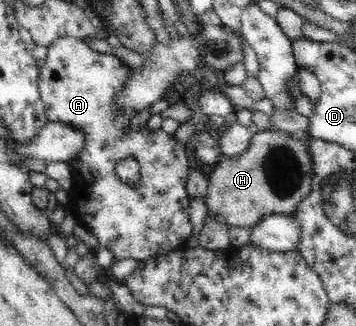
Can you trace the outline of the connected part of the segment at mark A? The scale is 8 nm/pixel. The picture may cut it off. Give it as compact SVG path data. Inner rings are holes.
M72 36L56 38L48 47L44 67L39 69L39 93L46 109L48 122L72 126L74 130L84 130L86 139L76 157L67 161L75 183L73 213L82 226L87 227L100 246L108 248L119 259L158 257L159 253L172 251L178 246L191 242L192 223L190 222L191 198L187 193L187 181L192 161L188 145L180 143L173 135L164 131L149 131L147 125L131 129L130 121L137 113L117 111L115 98L133 75L134 67L126 65L122 59L110 53L101 53L88 47L84 41ZM133 157L140 164L140 184L132 187L120 182L116 174L116 163L120 159Z

